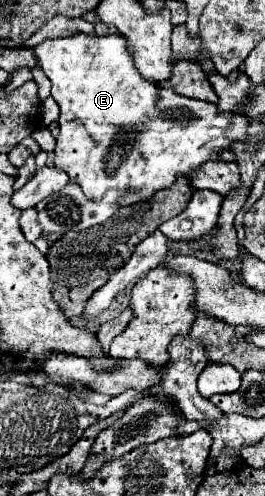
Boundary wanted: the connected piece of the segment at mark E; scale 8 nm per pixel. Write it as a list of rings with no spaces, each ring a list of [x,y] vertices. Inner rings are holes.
[[[75,34],[67,38],[45,40],[33,48],[39,68],[51,80],[51,96],[61,108],[59,136],[55,146],[55,166],[69,174],[69,180],[79,184],[87,198],[103,198],[111,188],[127,192],[123,206],[139,200],[149,200],[159,188],[169,188],[177,176],[199,168],[207,160],[217,160],[217,152],[227,148],[231,140],[243,140],[247,118],[229,112],[219,112],[215,104],[195,98],[185,98],[177,92],[161,88],[145,80],[127,52],[123,36],[87,36]]]

